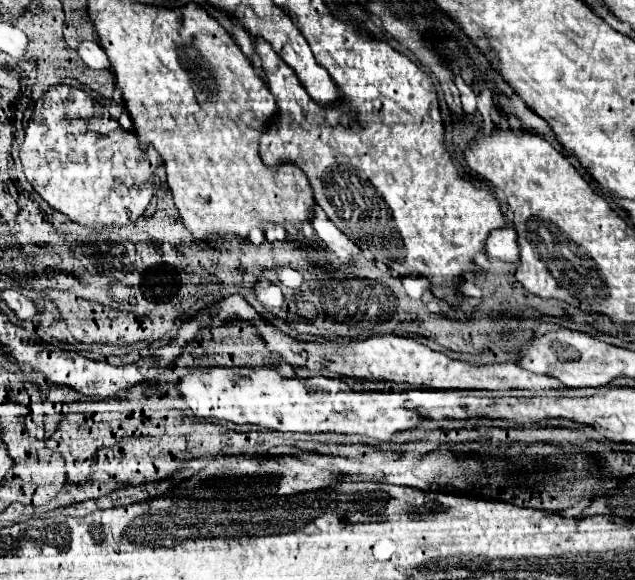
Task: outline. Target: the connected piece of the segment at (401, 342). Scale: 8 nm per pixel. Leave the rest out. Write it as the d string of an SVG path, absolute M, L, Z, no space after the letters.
M246 303L246 321L258 329L260 339L266 343L270 353L280 355L288 365L294 369L330 369L336 371L340 377L356 379L356 381L390 381L390 383L408 383L426 389L478 389L478 391L492 391L492 395L502 397L510 393L536 393L540 389L568 389L558 379L550 375L536 375L526 369L520 369L514 363L494 363L494 365L472 365L464 361L454 361L442 353L430 351L420 339L384 335L384 337L370 337L366 341L322 341L322 343L304 343L284 337L274 325L260 319L258 313Z

